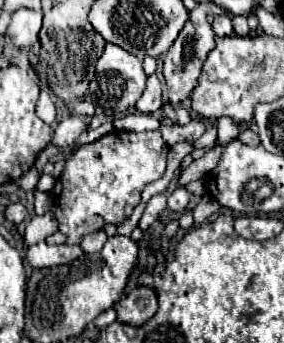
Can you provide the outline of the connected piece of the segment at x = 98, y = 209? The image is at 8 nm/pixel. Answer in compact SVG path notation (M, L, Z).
M112 130L100 140L92 144L84 144L78 150L72 152L72 156L66 160L64 174L56 180L56 186L50 192L50 210L54 218L60 224L60 232L68 236L66 244L78 244L84 234L100 230L104 224L120 224L124 218L132 214L132 210L138 206L142 190L146 184L158 180L164 176L166 170L166 154L170 146L162 140L162 134L158 130L154 132L118 132Z

